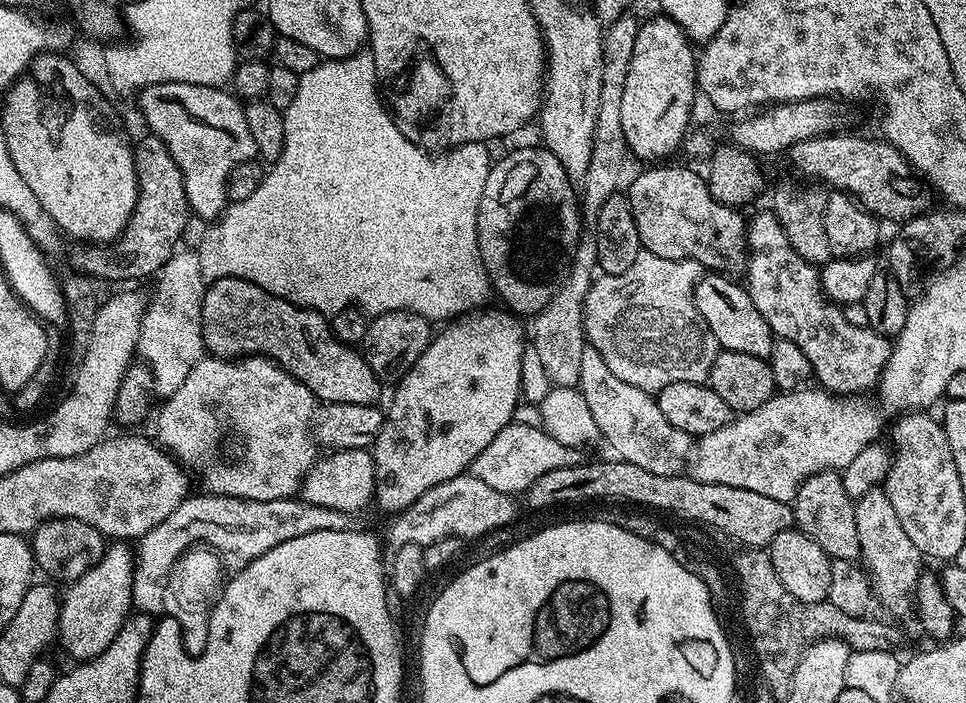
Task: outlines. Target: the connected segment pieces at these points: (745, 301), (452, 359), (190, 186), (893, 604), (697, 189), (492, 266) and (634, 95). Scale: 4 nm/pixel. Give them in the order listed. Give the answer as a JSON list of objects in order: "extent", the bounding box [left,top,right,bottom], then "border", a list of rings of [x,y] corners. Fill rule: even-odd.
[{"extent":[696,274,774,357],"border":[[[704,274],[696,283],[696,305],[704,321],[720,343],[721,349],[761,357],[771,357],[774,337],[772,327],[758,314],[758,306],[748,296],[747,287],[727,280],[724,274]]]},{"extent":[370,307,526,514],"border":[[[500,307],[501,309],[491,308],[465,312],[455,317],[445,327],[449,328],[441,336],[440,333],[433,335],[432,343],[428,345],[428,349],[420,355],[418,362],[414,362],[412,369],[406,375],[401,376],[395,385],[395,388],[397,388],[396,393],[392,396],[392,405],[387,405],[384,421],[380,427],[380,433],[377,434],[376,443],[370,449],[372,457],[374,458],[374,466],[376,467],[375,499],[378,501],[378,504],[380,500],[381,506],[388,511],[388,514],[399,514],[403,512],[415,500],[422,498],[422,494],[426,494],[426,490],[430,490],[434,486],[438,486],[442,482],[446,482],[455,476],[465,475],[471,469],[474,458],[478,458],[478,454],[482,454],[482,450],[486,450],[486,446],[490,446],[490,442],[494,442],[498,430],[502,430],[507,424],[513,423],[515,416],[512,415],[516,412],[516,403],[521,403],[522,400],[520,379],[522,378],[523,354],[526,347],[524,328],[519,324],[521,321],[503,307]]]},{"extent":[138,82,256,222],"border":[[[182,82],[149,84],[147,88],[139,89],[138,96],[140,96],[140,112],[144,115],[145,122],[148,123],[147,131],[160,139],[160,141],[170,150],[170,158],[174,158],[174,162],[178,166],[178,170],[184,179],[184,194],[188,199],[191,215],[193,217],[201,216],[202,219],[208,220],[207,222],[215,221],[230,203],[228,199],[228,175],[230,174],[230,170],[234,170],[234,166],[238,166],[242,162],[251,160],[256,156],[254,134],[250,134],[250,130],[246,126],[244,104],[241,103],[231,91],[225,90],[223,87],[211,88],[210,86],[194,86],[193,84],[183,84]]]},{"extent":[854,487,922,616],"border":[[[883,487],[866,489],[855,497],[856,509],[854,518],[858,518],[858,538],[862,564],[869,572],[875,595],[896,616],[911,613],[914,608],[913,592],[920,581],[922,569],[920,560],[922,553],[910,542],[906,530],[902,530],[902,522],[890,506],[890,498],[886,498]]]},{"extent":[626,166,746,270],"border":[[[648,166],[645,172],[640,172],[632,180],[632,185],[626,189],[626,195],[630,202],[630,210],[634,214],[634,226],[638,226],[638,238],[643,251],[650,254],[658,254],[658,258],[670,258],[671,260],[693,260],[700,264],[704,270],[724,270],[727,264],[741,263],[742,253],[746,248],[746,220],[745,217],[740,217],[735,207],[729,204],[723,204],[712,197],[711,190],[708,189],[707,179],[703,175],[700,176],[692,168],[660,168],[664,166]]]},{"extent":[476,146,582,317],"border":[[[543,146],[520,148],[489,167],[476,219],[480,261],[488,271],[495,295],[501,296],[513,313],[531,317],[540,313],[554,298],[565,278],[566,265],[582,239],[580,228],[581,201],[578,199],[577,185],[566,174],[562,162],[558,162],[553,152]]]},{"extent":[622,14,698,162],"border":[[[665,14],[639,25],[622,95],[622,132],[627,151],[644,162],[660,162],[663,156],[679,149],[689,131],[692,103],[698,100],[694,44],[683,27]]]}]

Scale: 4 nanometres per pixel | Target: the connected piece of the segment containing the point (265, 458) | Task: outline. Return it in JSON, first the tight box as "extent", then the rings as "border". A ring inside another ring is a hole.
{"extent":[155,354,318,502],"border":[[[211,354],[205,355],[194,366],[194,370],[190,370],[190,374],[186,374],[186,378],[182,382],[182,386],[178,386],[178,390],[174,390],[171,396],[163,401],[164,405],[160,408],[160,417],[156,420],[155,439],[193,477],[200,476],[200,484],[205,493],[213,496],[233,496],[234,498],[242,498],[243,500],[257,500],[258,502],[270,502],[271,500],[286,500],[295,497],[298,492],[298,485],[302,480],[302,473],[309,466],[316,463],[318,459],[317,441],[314,439],[313,424],[314,417],[318,412],[318,401],[315,394],[306,387],[300,380],[295,380],[289,372],[281,368],[275,360],[268,359],[267,356],[246,356],[243,358],[221,358]]]}

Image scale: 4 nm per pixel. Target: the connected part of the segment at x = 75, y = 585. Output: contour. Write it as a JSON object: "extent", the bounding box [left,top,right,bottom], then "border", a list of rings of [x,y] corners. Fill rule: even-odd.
{"extent":[58,542,137,662],"border":[[[112,542],[105,547],[104,553],[95,564],[82,574],[82,578],[71,581],[68,593],[63,593],[62,605],[60,608],[60,626],[58,629],[59,643],[64,643],[64,648],[73,656],[73,661],[83,662],[93,660],[122,630],[122,626],[128,621],[132,607],[132,576],[136,573],[137,561],[134,559],[134,552],[127,548],[124,542]]]}

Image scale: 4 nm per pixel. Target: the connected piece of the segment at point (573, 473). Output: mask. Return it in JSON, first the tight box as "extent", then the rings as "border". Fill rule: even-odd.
{"extent":[526,459,793,549],"border":[[[611,459],[601,464],[581,462],[550,470],[550,474],[542,474],[542,478],[532,484],[526,499],[536,508],[548,508],[551,504],[580,504],[583,500],[629,500],[632,504],[661,508],[684,520],[705,524],[749,549],[763,549],[775,536],[793,527],[792,505],[778,502],[778,498],[766,498],[766,494],[754,494],[754,490],[742,490],[738,486],[707,484],[692,479],[688,474],[654,474],[625,460]]]}

